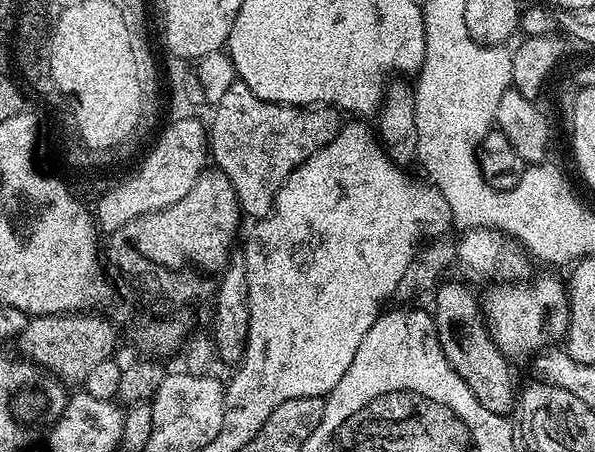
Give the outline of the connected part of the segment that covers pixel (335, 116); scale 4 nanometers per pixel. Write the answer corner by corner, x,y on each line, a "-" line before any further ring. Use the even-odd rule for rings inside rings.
236,80
214,105
208,147
214,165
233,183
242,213
263,219
272,211
275,196
289,174
339,133
341,116
330,106
305,109
269,103
-
340,119
340,120
339,120

